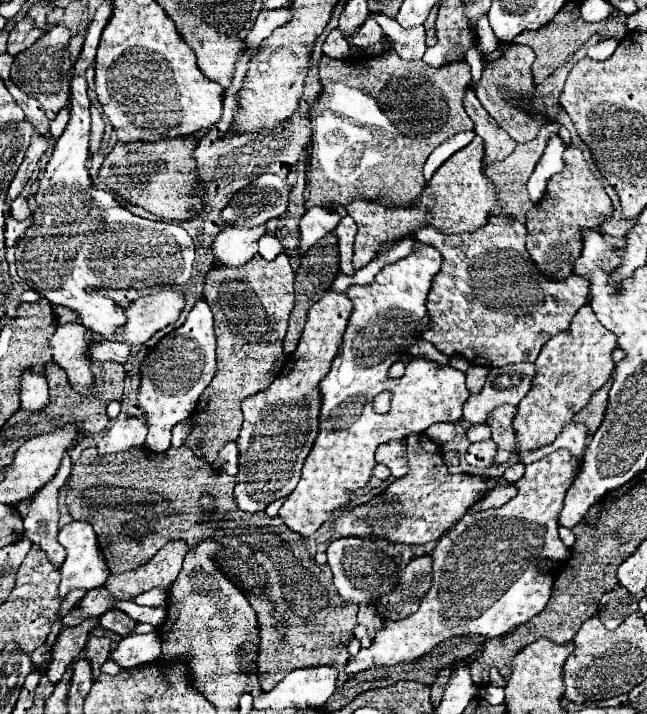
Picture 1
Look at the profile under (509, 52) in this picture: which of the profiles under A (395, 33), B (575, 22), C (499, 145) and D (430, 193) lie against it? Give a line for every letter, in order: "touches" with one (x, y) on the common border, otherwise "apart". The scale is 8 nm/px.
A: apart
B: touches (533, 61)
C: touches (493, 118)
D: apart

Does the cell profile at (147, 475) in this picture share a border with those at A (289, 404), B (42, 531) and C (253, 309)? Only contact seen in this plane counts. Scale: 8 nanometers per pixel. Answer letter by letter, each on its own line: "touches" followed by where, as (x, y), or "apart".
A: touches (237, 505)
B: touches (69, 474)
C: touches (198, 456)

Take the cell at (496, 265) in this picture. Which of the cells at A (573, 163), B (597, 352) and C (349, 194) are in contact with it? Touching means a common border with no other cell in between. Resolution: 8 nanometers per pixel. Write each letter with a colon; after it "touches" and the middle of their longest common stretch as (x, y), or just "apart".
A: touches (535, 263)
B: touches (560, 332)
C: apart

